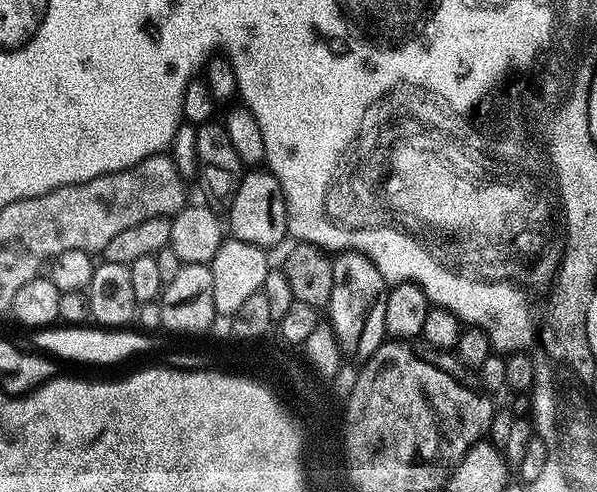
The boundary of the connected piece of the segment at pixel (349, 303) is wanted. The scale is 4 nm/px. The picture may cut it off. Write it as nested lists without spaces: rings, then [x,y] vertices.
[[[355,250],[336,253],[331,263],[333,296],[325,307],[326,317],[344,355],[356,354],[359,360],[366,360],[373,352],[377,352],[377,348],[388,337],[385,328],[385,300],[389,283],[381,276],[381,272],[377,272],[377,264],[373,264],[373,260]]]

